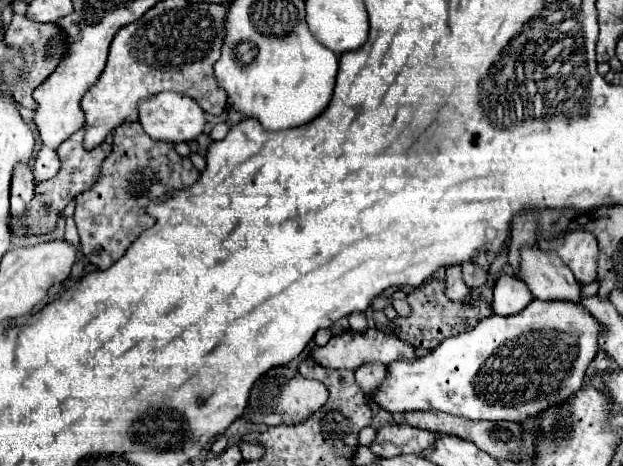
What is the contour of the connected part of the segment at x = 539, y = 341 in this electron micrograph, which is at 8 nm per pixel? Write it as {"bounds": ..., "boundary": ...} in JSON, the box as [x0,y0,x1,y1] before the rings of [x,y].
{"bounds":[374,299,600,421],"boundary":[[[534,299],[518,315],[490,315],[474,329],[446,339],[428,355],[408,363],[394,361],[388,365],[388,379],[374,401],[386,411],[442,411],[472,421],[524,421],[540,415],[548,407],[568,401],[580,387],[588,363],[596,355],[600,327],[582,307],[566,301],[548,303]]]}

